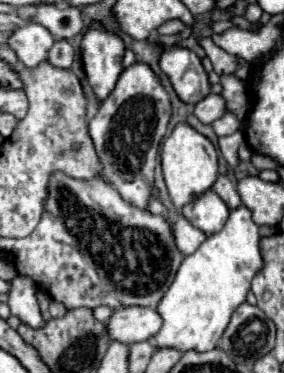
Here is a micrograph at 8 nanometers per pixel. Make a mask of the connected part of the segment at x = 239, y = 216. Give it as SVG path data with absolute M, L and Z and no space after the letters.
M240 206L230 212L230 218L220 232L210 234L194 254L182 260L174 282L156 306L156 312L164 322L154 334L156 350L174 348L184 354L188 350L208 352L216 348L232 312L246 300L252 276L260 270L258 244L258 226L252 224L248 208Z

